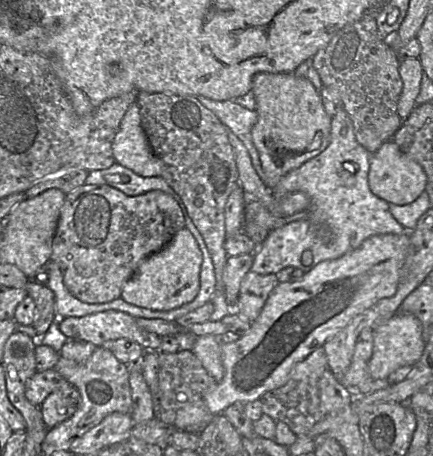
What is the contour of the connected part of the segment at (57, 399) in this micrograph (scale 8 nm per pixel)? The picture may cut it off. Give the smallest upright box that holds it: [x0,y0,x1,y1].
[39,385,79,429]

